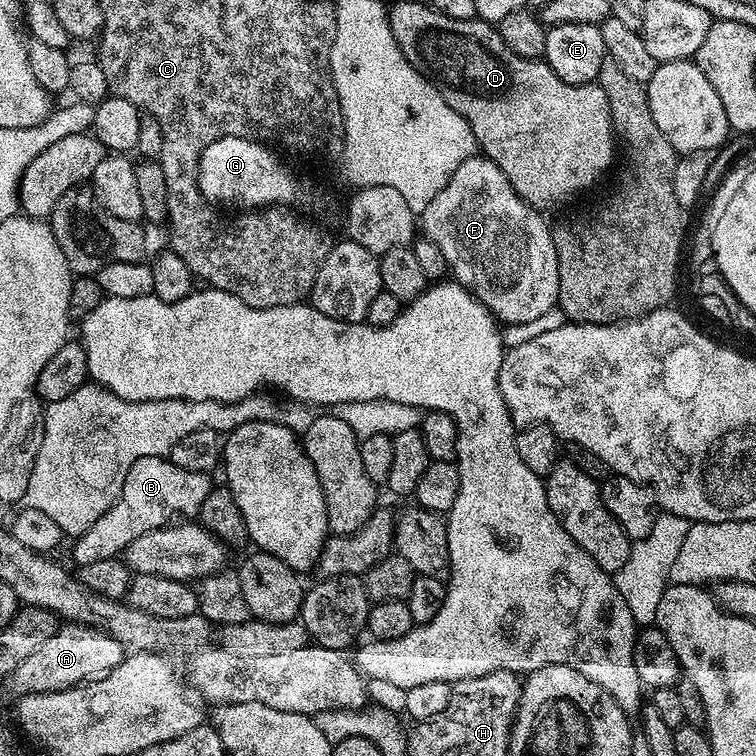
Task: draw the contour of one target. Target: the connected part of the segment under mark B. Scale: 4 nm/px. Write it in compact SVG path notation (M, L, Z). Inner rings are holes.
M147 456L138 458L122 482L122 494L110 506L110 510L99 513L93 519L90 530L75 537L72 556L77 565L90 562L102 562L102 558L117 559L134 538L150 534L165 524L173 523L177 518L196 518L200 515L202 502L206 494L214 487L213 477L207 472L182 470L171 458Z

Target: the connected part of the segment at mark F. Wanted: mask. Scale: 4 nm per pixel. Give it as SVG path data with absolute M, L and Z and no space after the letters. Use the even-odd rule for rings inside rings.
M483 154L466 158L454 174L434 194L430 206L422 214L422 232L442 250L448 263L448 272L456 283L463 285L473 296L492 311L493 316L504 324L534 322L542 314L557 307L558 254L552 241L552 228L543 220L541 213L531 208L510 186L506 174Z

